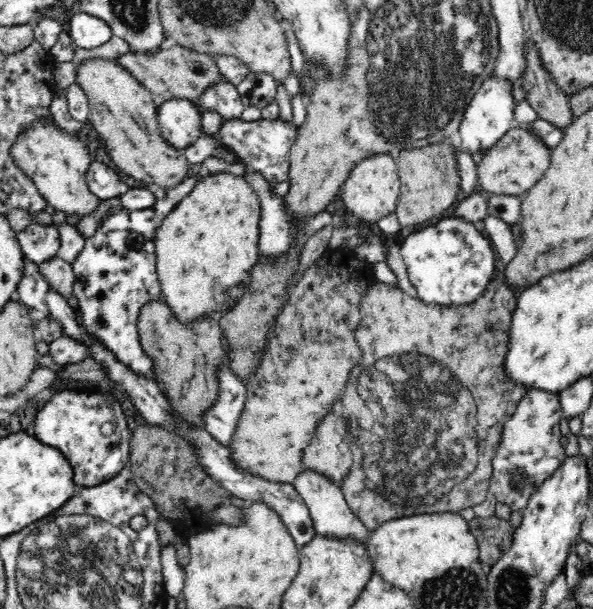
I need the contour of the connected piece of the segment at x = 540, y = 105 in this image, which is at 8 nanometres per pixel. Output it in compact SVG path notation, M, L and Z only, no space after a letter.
M528 34L523 39L523 56L523 99L536 111L539 118L551 121L564 129L574 118L569 106L569 96L560 91L556 80L552 79L550 72L542 65L540 50Z

